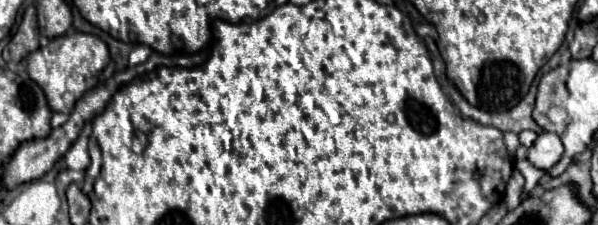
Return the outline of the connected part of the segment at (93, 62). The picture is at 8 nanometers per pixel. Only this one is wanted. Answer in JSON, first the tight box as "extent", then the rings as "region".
{"extent":[26,33,110,113],"region":[[[72,33],[72,35],[60,35],[54,37],[48,45],[32,51],[26,61],[28,61],[28,75],[44,89],[48,105],[52,111],[60,113],[72,113],[76,101],[90,89],[96,87],[98,77],[102,69],[108,65],[110,53],[106,43],[92,33]]]}

